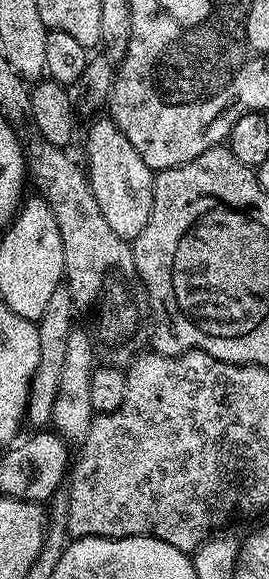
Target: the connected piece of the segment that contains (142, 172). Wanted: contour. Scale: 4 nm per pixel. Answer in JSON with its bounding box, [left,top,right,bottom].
[85,117,155,241]

